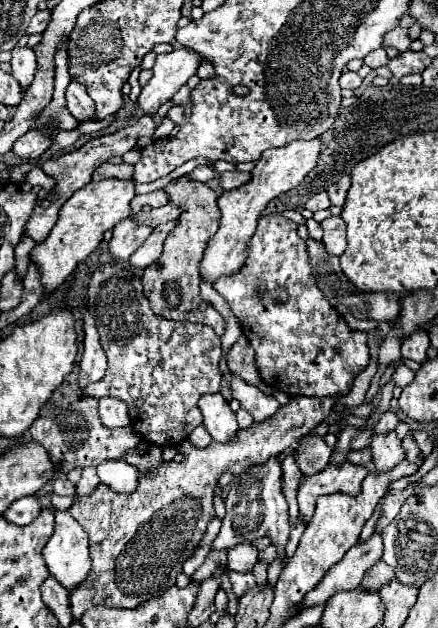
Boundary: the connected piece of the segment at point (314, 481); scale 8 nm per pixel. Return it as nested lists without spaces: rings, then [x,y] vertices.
[[[345,461],[341,467],[329,465],[323,471],[319,471],[317,475],[305,477],[299,485],[299,491],[297,491],[299,511],[305,515],[303,521],[307,523],[309,517],[313,515],[315,501],[317,501],[319,495],[335,493],[335,491],[357,495],[365,475],[367,475],[365,467],[359,467],[359,465],[353,465],[353,463]]]

